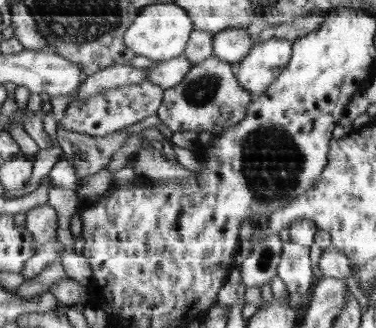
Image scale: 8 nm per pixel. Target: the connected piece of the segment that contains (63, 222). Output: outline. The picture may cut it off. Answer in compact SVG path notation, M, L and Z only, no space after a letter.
M52 187L48 193L48 205L56 209L58 215L58 231L56 231L56 241L62 241L66 251L62 257L62 265L66 269L66 273L70 275L70 279L80 281L82 285L92 285L94 281L94 269L90 265L90 261L84 255L76 255L72 251L72 235L70 235L70 219L74 213L78 213L80 207L80 199L76 195L76 189L60 189L60 187Z

